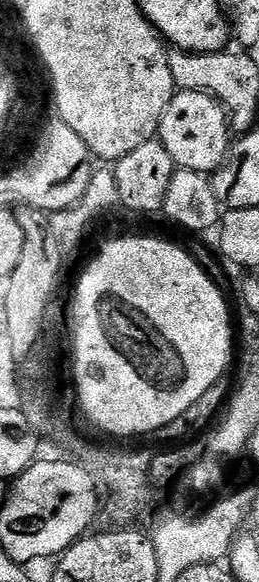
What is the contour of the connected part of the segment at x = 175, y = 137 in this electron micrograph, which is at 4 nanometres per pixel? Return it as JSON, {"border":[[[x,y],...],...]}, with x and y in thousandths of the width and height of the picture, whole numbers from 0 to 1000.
{"border":[[[768,156],[672,158],[660,177],[622,198],[614,239],[645,253],[672,285],[757,297],[819,299],[853,284],[892,247],[892,210],[849,177]]]}

